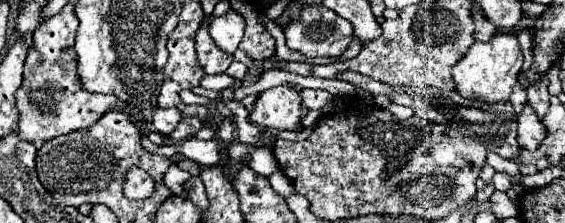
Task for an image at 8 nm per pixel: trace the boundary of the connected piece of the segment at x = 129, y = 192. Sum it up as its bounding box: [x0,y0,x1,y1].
[122,168,154,200]

